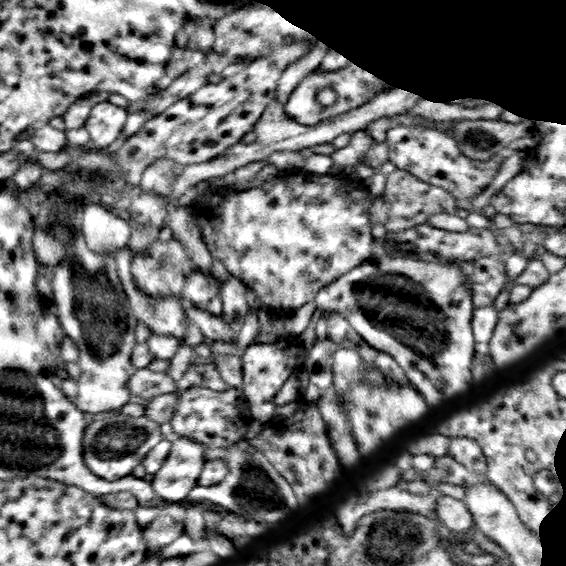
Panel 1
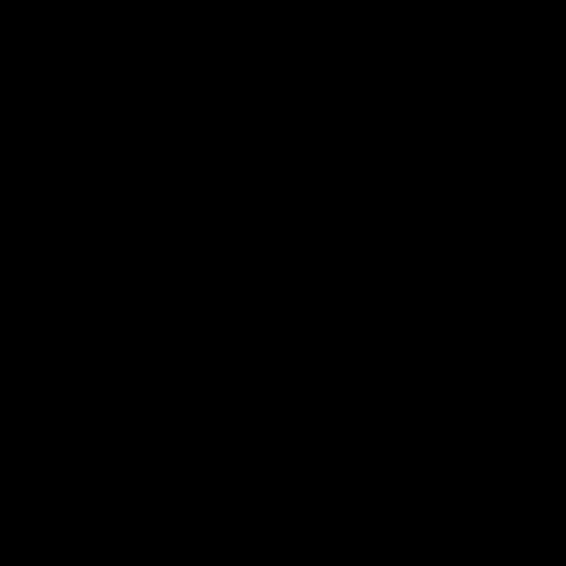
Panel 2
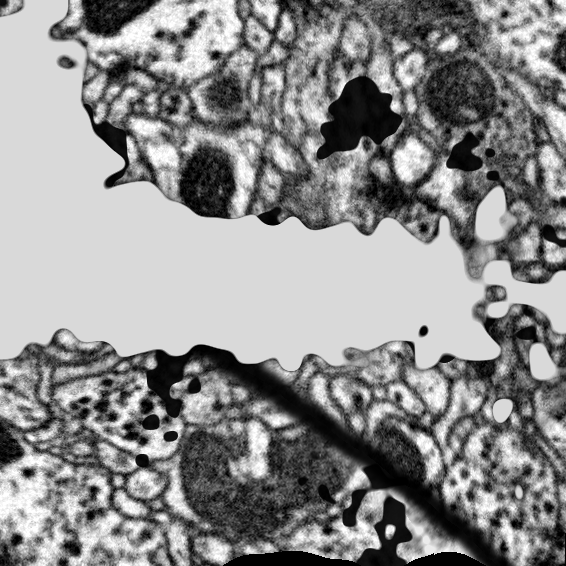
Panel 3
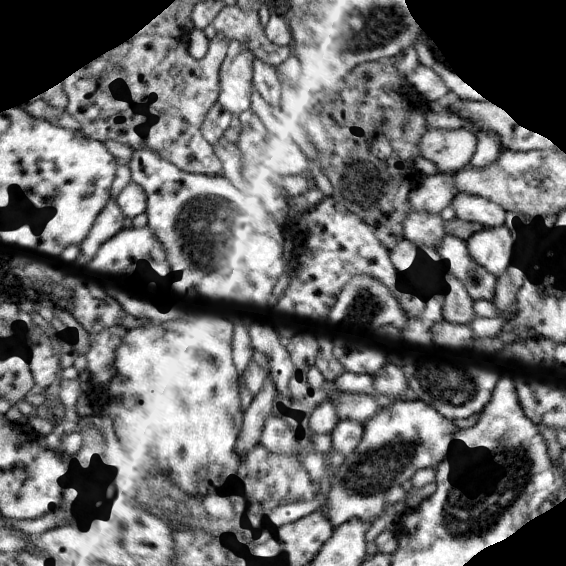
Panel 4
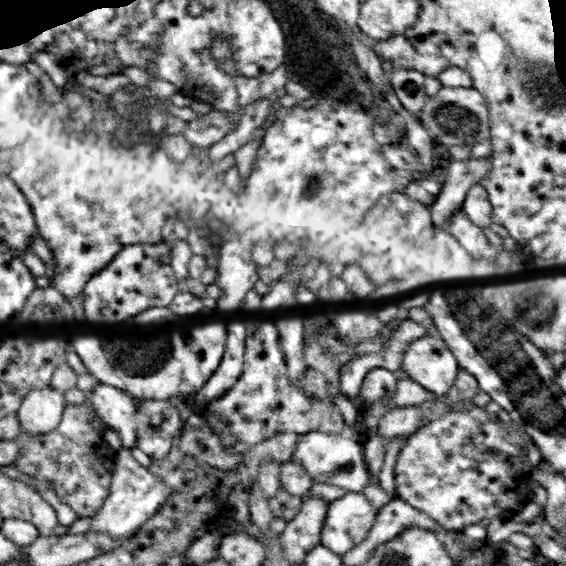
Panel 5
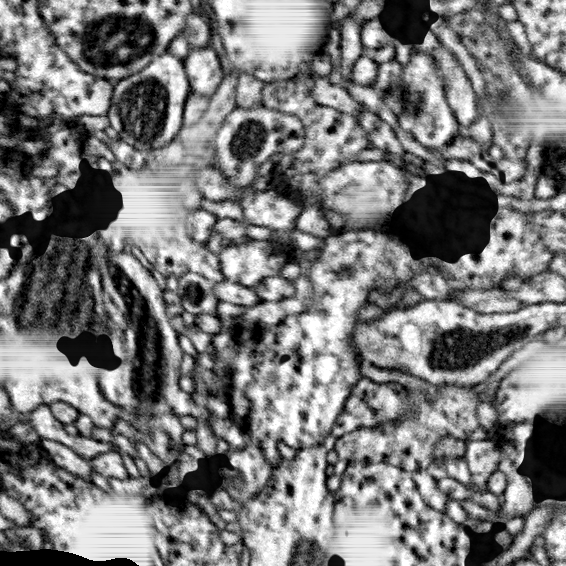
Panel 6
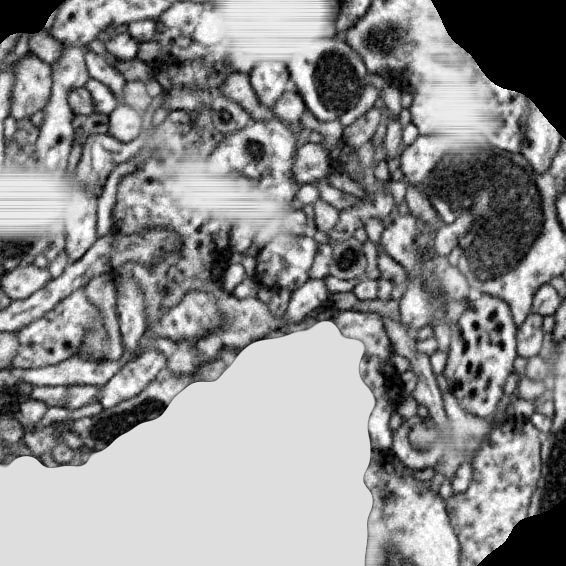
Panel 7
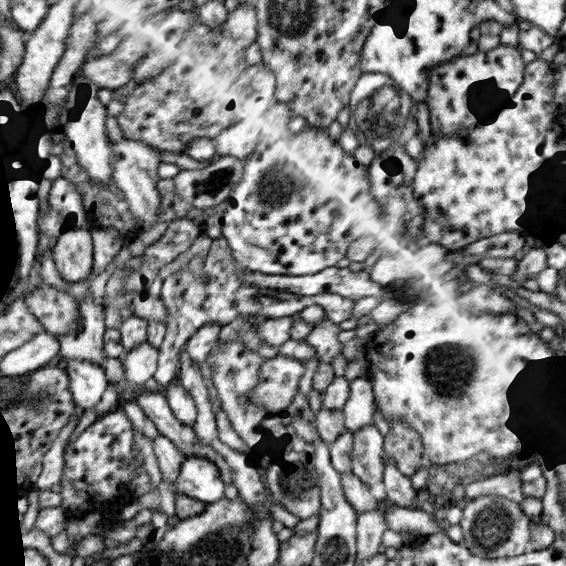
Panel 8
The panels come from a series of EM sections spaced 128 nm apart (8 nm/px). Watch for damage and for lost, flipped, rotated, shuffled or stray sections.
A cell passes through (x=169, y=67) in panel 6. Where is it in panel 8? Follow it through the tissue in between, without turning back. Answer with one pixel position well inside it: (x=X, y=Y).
(x=199, y=480)

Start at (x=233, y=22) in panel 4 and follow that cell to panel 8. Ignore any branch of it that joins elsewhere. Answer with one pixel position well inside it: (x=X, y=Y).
(x=109, y=72)

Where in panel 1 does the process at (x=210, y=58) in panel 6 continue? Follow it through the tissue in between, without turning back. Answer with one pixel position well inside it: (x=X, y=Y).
(x=177, y=477)

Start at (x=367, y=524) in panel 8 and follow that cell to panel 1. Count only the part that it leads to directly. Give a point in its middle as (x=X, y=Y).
(x=99, y=228)

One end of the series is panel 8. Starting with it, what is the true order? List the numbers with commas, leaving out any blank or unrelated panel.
8, 5, 4, 1, 3, 7, 6

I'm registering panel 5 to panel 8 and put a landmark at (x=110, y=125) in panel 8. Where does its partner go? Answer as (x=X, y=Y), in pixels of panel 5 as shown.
(x=104, y=520)

